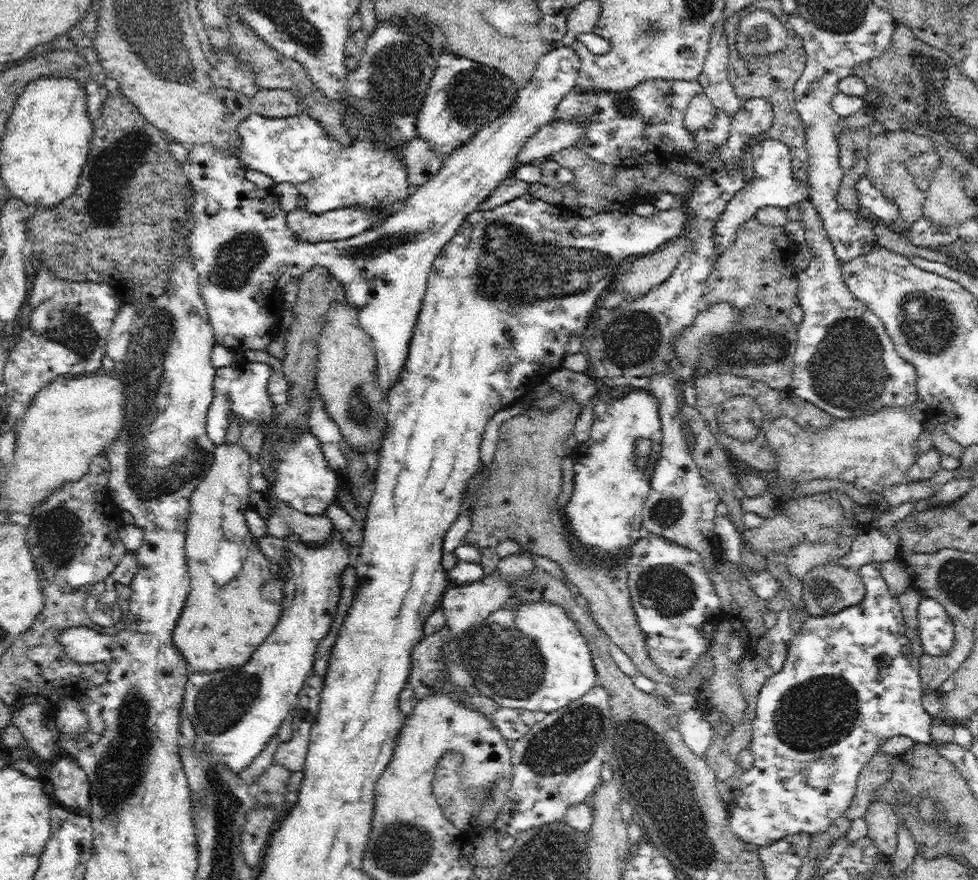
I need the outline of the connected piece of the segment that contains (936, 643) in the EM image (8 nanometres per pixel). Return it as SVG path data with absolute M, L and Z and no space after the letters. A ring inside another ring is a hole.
M923 596L918 604L918 634L925 654L946 656L954 644L954 625L944 605Z

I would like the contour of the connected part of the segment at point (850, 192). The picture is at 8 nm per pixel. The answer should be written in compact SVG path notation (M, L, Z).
M858 159L857 163L854 163L850 170L843 176L840 190L837 194L837 201L848 211L852 213L858 213L860 219L863 215L865 217L870 217L866 211L862 208L859 203L858 193L857 193L857 182L862 178L866 177L868 165L867 159Z

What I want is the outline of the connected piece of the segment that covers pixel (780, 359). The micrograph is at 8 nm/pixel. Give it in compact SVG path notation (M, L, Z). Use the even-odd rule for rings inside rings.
M754 216L737 228L736 238L717 258L705 282L703 296L708 307L726 302L744 313L744 318L734 328L702 344L697 358L698 372L730 373L777 389L791 386L799 330L790 319L799 287L798 272L792 260L796 252L798 246L786 236L782 226L762 224Z

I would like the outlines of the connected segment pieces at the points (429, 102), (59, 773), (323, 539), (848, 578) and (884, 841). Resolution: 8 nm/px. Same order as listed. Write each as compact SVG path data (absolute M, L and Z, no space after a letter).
M446 50L437 60L426 99L416 119L417 136L430 143L436 156L445 159L454 148L472 140L484 124L496 120L516 101L517 95L518 89L512 84L512 79L498 69Z
M59 755L50 769L50 782L59 804L86 813L89 809L89 789L86 771L69 756Z
M275 501L275 511L267 519L271 532L282 535L284 528L296 533L300 542L308 545L325 545L337 529L325 514L310 515L300 512L284 501Z
M838 563L815 566L803 577L803 602L807 612L813 617L840 613L843 608L854 607L864 600L866 586L859 573Z
M874 801L863 817L868 823L867 836L874 841L878 853L892 856L897 850L898 819L891 805Z

